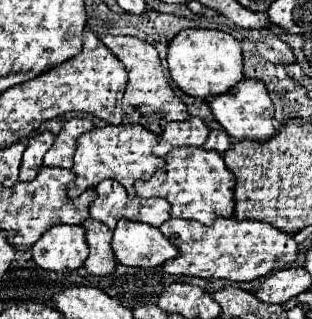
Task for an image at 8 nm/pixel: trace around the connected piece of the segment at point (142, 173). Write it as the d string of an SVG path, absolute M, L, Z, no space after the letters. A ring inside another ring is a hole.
M137 123L135 125L105 125L105 127L95 127L83 133L77 139L75 165L73 165L73 173L77 175L77 179L67 189L69 197L71 199L79 197L83 191L97 187L97 183L103 179L119 181L127 189L129 197L133 197L135 195L133 183L137 179L149 179L153 171L157 171L157 167L165 165L163 157L153 155L153 147L157 143L159 143L159 137Z

